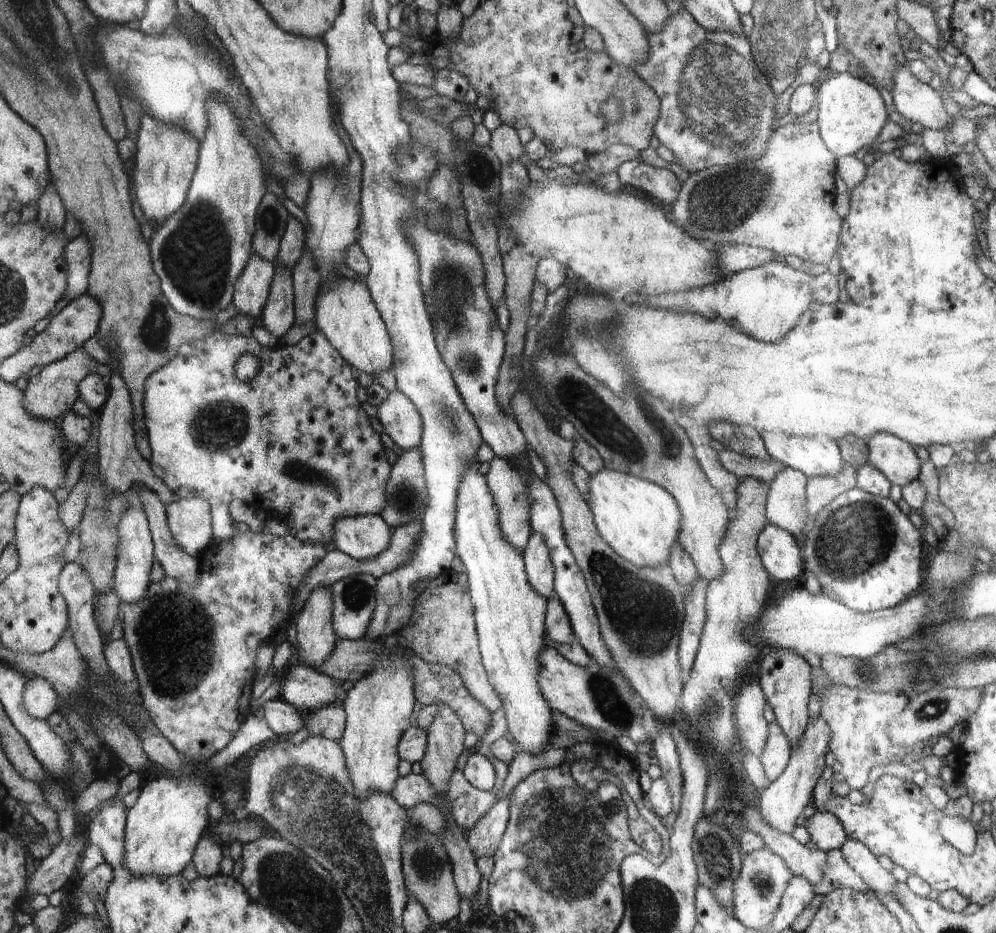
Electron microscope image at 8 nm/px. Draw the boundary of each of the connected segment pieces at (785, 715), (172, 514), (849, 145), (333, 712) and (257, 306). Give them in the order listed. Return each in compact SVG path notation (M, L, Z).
M782 648L767 650L757 668L756 680L767 696L768 704L776 717L775 723L788 738L790 748L794 748L800 742L800 738L808 728L807 707L810 695L813 694L810 688L810 668L802 655Z
M206 498L180 499L167 505L170 530L176 544L198 558L213 544L212 506Z
M831 73L823 75L816 86L818 95L818 120L819 135L823 138L827 148L839 158L842 156L858 155L858 150L868 150L888 122L886 104L880 96L880 92L856 78L852 73Z
M324 706L312 711L305 726L313 736L324 736L339 742L345 730L345 711L342 706Z
M253 254L246 272L236 286L235 305L240 314L254 319L263 315L267 300L271 298L272 276L274 266L258 254Z

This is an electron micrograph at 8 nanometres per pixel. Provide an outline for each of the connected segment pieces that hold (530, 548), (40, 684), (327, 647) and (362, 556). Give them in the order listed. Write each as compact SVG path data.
M542 534L531 536L531 542L524 548L523 559L526 565L528 584L531 584L532 590L536 594L549 598L554 594L554 569L550 554L542 542Z
M35 676L29 677L26 692L24 692L24 702L26 702L28 712L34 718L49 720L58 711L61 698L50 680Z
M330 588L314 590L303 604L296 622L298 652L304 665L319 669L335 651L338 637L332 628Z
M379 514L340 518L334 548L354 560L370 560L388 548L392 533L393 529Z

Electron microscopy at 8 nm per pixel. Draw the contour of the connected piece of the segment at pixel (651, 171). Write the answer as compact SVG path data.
M635 159L623 162L616 170L622 186L632 186L644 190L651 198L658 200L660 205L670 206L678 199L681 184L670 170L656 168Z

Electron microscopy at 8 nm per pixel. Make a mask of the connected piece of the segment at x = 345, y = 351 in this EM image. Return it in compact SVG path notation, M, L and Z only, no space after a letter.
M338 277L326 288L321 288L316 298L317 329L339 350L349 365L373 377L394 367L394 346L386 322L372 300L370 289L364 280Z

